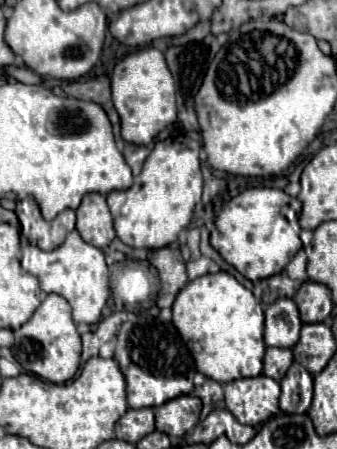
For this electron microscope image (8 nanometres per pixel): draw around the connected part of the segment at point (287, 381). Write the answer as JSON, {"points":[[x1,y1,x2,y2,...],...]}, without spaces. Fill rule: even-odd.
{"points":[[292,364,292,366,290,366,290,370,288,370,288,374,286,374,280,382,280,410,282,410,282,412,286,414,305,413,311,406,313,398,313,385,313,376,303,366,300,366,300,364],[294,395,298,395,298,398,300,398,300,400,298,400,298,404,294,404,294,406,292,406,290,402,292,402]]}

